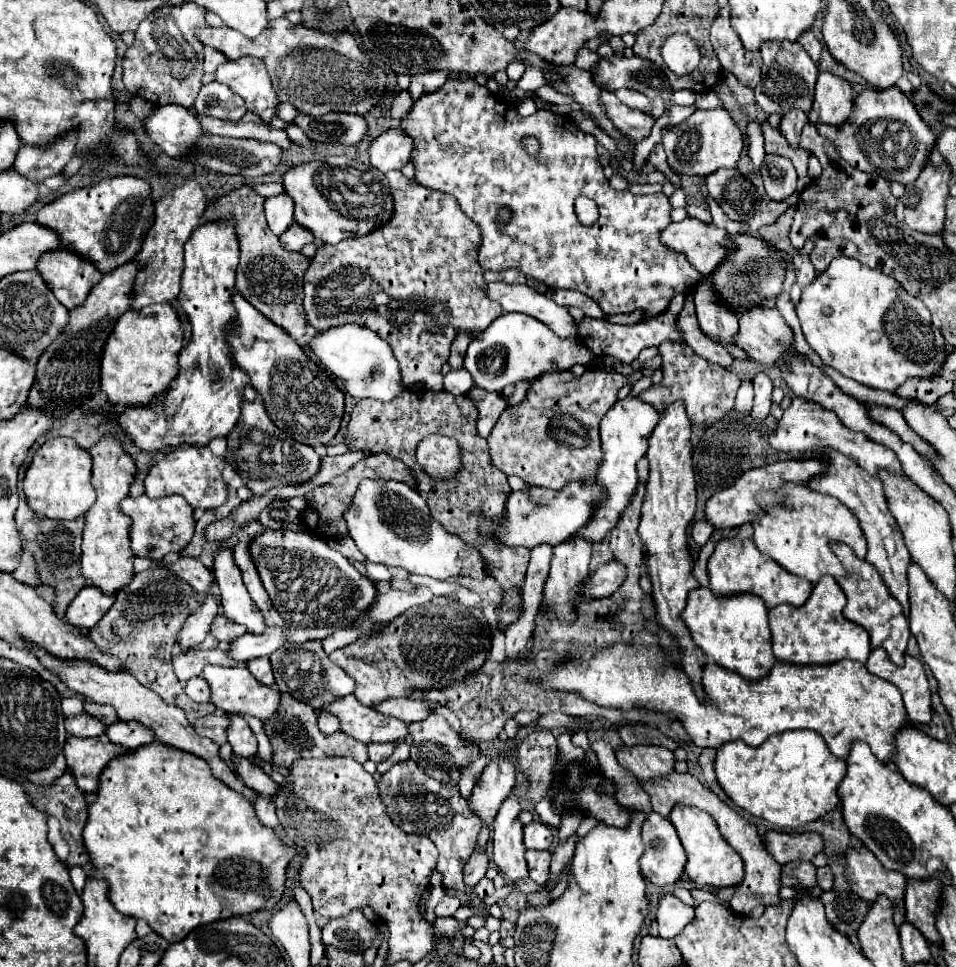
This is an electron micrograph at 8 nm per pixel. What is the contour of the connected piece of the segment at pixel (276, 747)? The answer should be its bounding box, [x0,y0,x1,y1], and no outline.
[264,693,368,769]

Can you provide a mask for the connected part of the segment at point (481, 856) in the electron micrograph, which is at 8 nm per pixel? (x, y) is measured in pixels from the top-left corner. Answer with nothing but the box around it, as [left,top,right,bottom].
[464,853,488,887]

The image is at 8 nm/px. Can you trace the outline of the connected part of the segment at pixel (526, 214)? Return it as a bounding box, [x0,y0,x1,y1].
[400,75,700,319]

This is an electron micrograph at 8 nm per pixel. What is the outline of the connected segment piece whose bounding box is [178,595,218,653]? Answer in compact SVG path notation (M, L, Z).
M206 595L202 607L196 613L192 613L186 619L186 623L182 625L182 629L180 629L178 647L180 647L182 653L186 653L188 649L192 649L192 647L196 647L196 645L200 645L204 641L204 637L210 631L210 623L216 617L216 611L218 611L216 597L214 595Z

